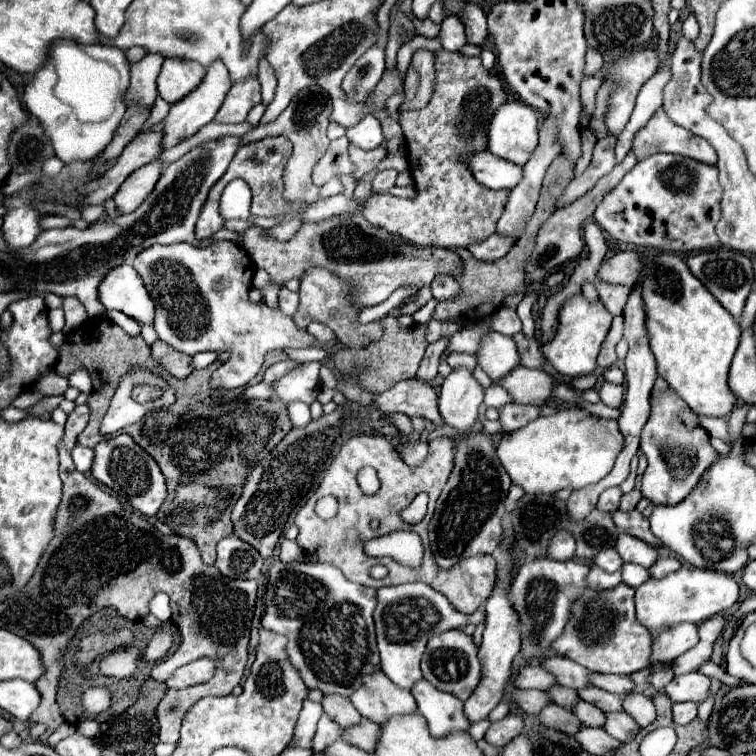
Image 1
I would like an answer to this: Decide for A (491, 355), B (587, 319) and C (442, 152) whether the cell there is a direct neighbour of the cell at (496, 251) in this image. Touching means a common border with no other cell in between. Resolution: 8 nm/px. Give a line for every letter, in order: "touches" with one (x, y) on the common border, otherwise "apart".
A: apart
B: apart
C: touches (481, 241)

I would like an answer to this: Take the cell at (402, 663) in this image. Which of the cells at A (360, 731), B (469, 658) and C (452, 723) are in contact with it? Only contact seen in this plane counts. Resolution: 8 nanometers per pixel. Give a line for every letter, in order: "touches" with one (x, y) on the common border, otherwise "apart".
A: apart
B: touches (428, 640)
C: touches (415, 681)

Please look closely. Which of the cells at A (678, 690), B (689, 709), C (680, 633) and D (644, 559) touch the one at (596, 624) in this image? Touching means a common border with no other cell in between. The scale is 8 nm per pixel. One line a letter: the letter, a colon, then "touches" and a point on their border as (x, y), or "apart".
A: apart
B: apart
C: touches (651, 651)
D: apart

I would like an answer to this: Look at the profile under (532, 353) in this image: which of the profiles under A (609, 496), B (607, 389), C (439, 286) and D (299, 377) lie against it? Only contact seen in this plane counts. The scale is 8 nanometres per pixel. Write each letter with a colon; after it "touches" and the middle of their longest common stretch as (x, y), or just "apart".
A: apart
B: apart
C: apart
D: apart

